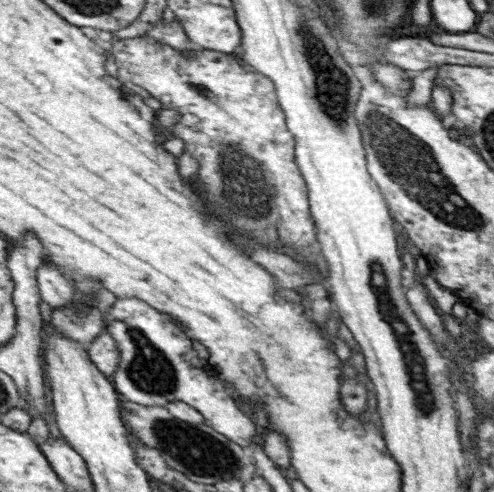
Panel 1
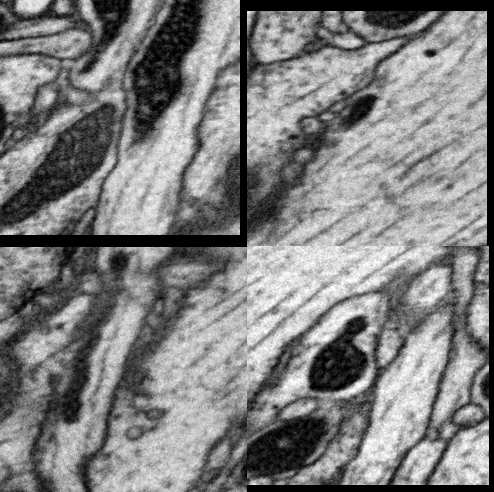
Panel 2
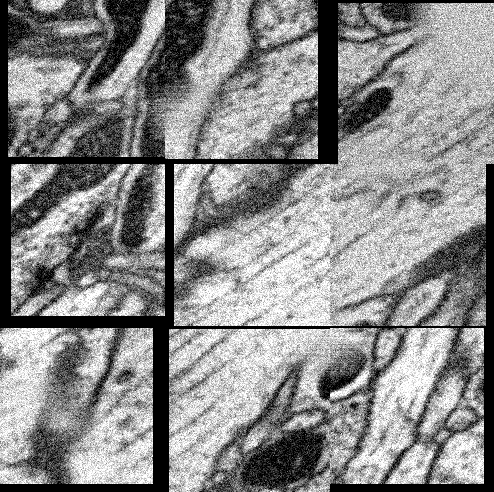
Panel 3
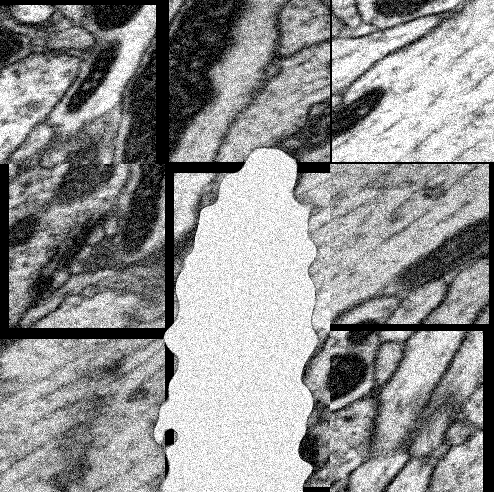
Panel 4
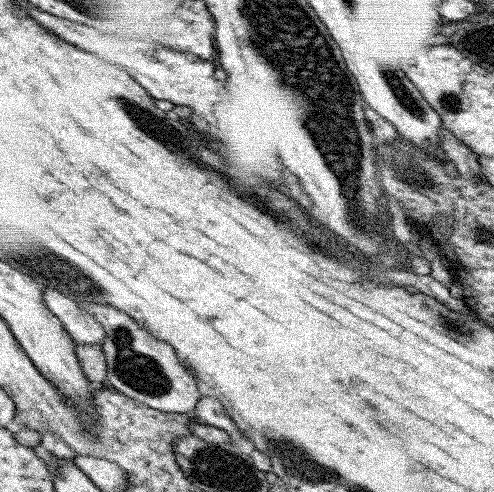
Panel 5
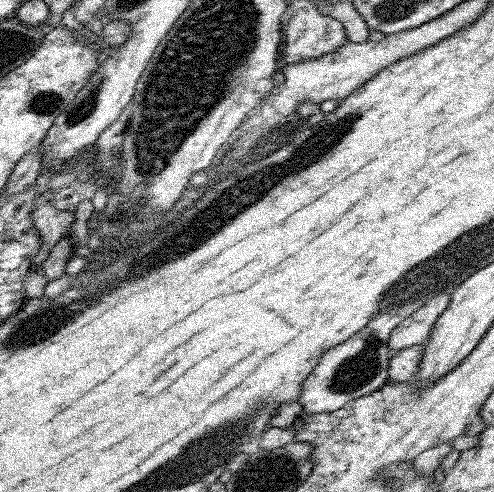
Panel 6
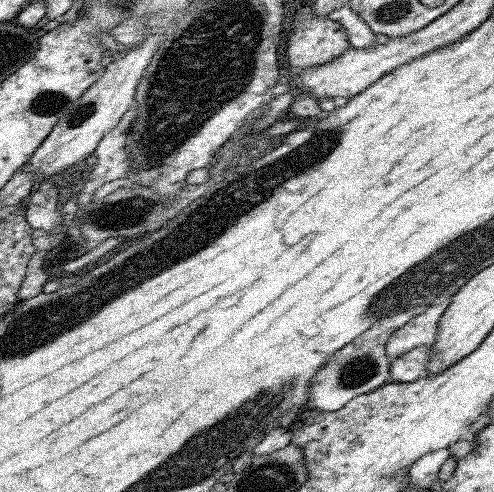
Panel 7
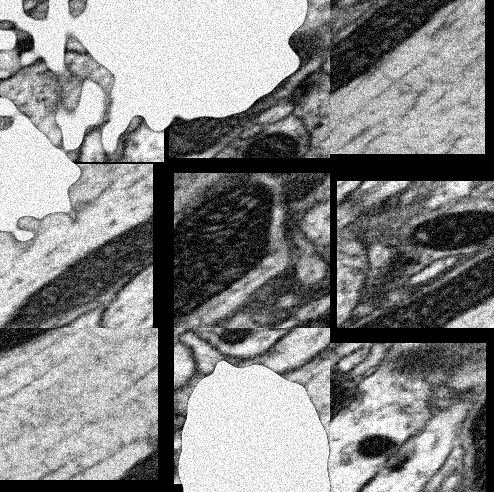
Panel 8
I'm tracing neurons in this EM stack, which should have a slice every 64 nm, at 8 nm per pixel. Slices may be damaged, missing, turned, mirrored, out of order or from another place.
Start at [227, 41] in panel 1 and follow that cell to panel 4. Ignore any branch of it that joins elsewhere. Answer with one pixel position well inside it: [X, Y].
[305, 21]

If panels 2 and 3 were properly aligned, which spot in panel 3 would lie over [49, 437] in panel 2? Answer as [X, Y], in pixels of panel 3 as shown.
[38, 428]

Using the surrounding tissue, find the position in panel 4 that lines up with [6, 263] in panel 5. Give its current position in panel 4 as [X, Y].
[481, 258]

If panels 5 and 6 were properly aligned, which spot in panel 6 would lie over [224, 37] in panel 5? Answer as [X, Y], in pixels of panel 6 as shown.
[269, 37]

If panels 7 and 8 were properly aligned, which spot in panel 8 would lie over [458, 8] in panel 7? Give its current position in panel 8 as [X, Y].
[302, 328]

